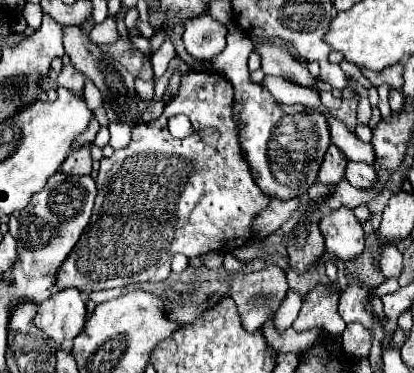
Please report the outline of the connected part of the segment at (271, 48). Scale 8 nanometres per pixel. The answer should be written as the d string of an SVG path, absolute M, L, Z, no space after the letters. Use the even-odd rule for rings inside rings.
M255 43L253 51L261 57L261 69L265 75L279 75L297 85L313 87L313 77L307 71L307 65L295 61L285 47L273 43Z

